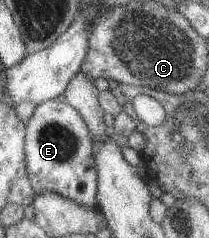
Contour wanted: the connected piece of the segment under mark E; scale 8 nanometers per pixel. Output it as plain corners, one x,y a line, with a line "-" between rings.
50,99
36,107
32,120
27,124
26,152
29,175
37,194
54,191
72,199
79,205
98,208
99,174
94,158
94,138
85,118
67,101

